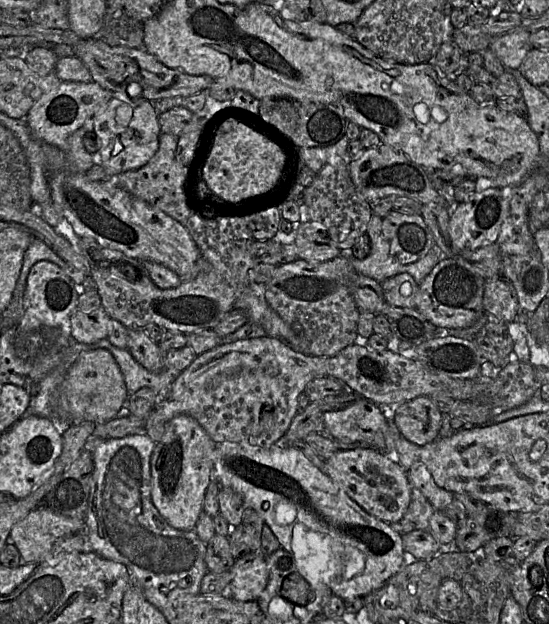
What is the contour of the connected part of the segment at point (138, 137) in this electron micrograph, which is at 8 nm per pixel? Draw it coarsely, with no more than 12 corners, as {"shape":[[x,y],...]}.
{"shape":[[123,93],[94,115],[110,176],[157,152],[159,114]]}

